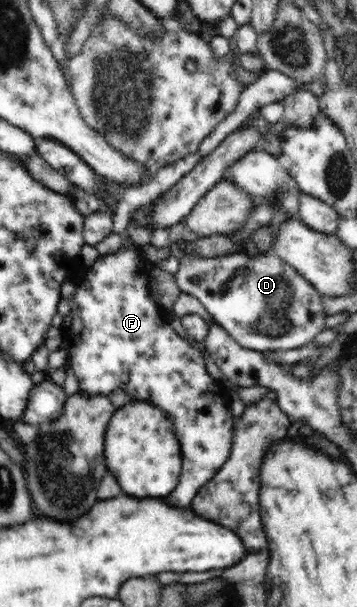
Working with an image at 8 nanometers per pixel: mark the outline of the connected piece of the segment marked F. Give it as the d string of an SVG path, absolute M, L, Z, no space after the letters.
M128 232L122 234L123 246L117 250L117 252L111 252L111 254L100 255L95 264L92 264L85 271L85 278L83 282L77 285L76 294L69 300L71 307L71 324L69 332L72 335L72 350L68 353L67 365L71 366L71 370L77 376L79 381L80 392L90 394L91 396L97 396L97 394L104 394L108 396L111 392L115 392L117 388L120 388L123 392L126 392L134 400L142 400L149 404L155 405L157 408L164 410L168 417L174 422L175 436L180 444L180 451L182 452L182 469L179 474L179 484L177 488L163 497L169 504L173 506L189 506L191 500L195 498L197 491L206 485L215 476L216 472L219 472L219 468L227 462L227 456L231 454L231 444L233 444L233 430L235 428L235 416L229 411L229 404L221 404L221 398L217 400L217 394L222 391L222 385L215 378L211 378L209 372L207 372L207 364L201 350L192 346L187 339L178 335L176 330L170 325L170 317L167 312L163 310L152 298L150 293L150 270L152 268L151 263L146 258L143 258L138 254L138 248L135 243L128 236Z

